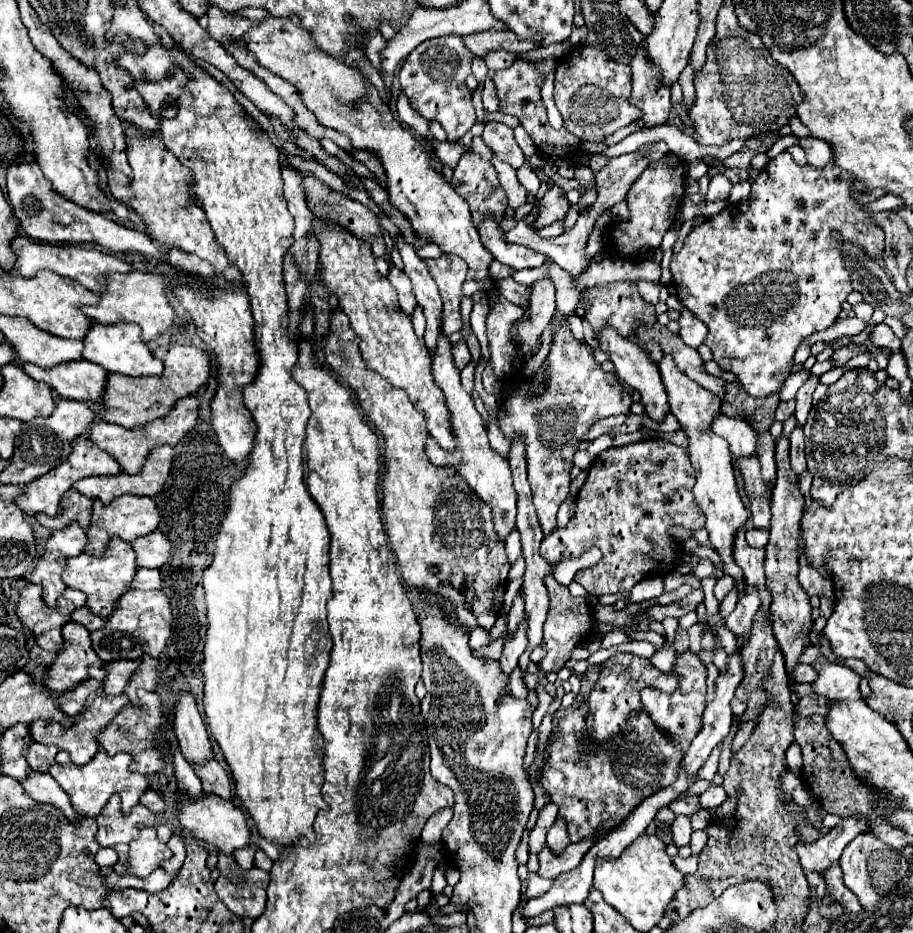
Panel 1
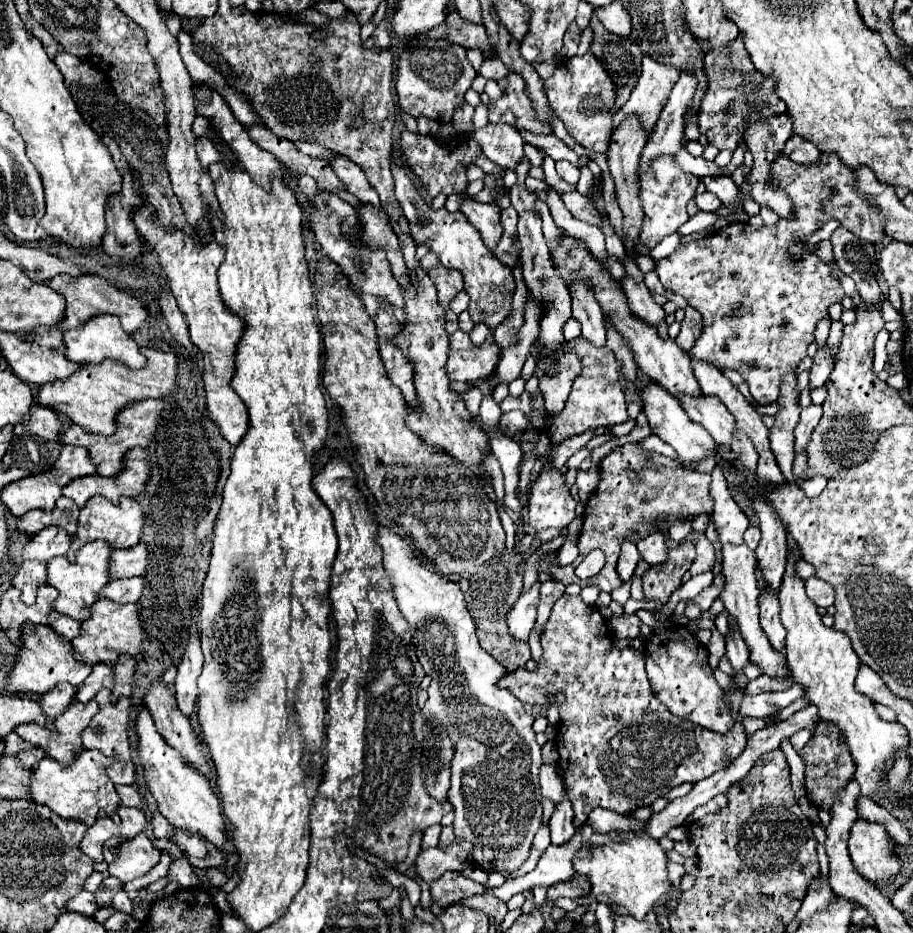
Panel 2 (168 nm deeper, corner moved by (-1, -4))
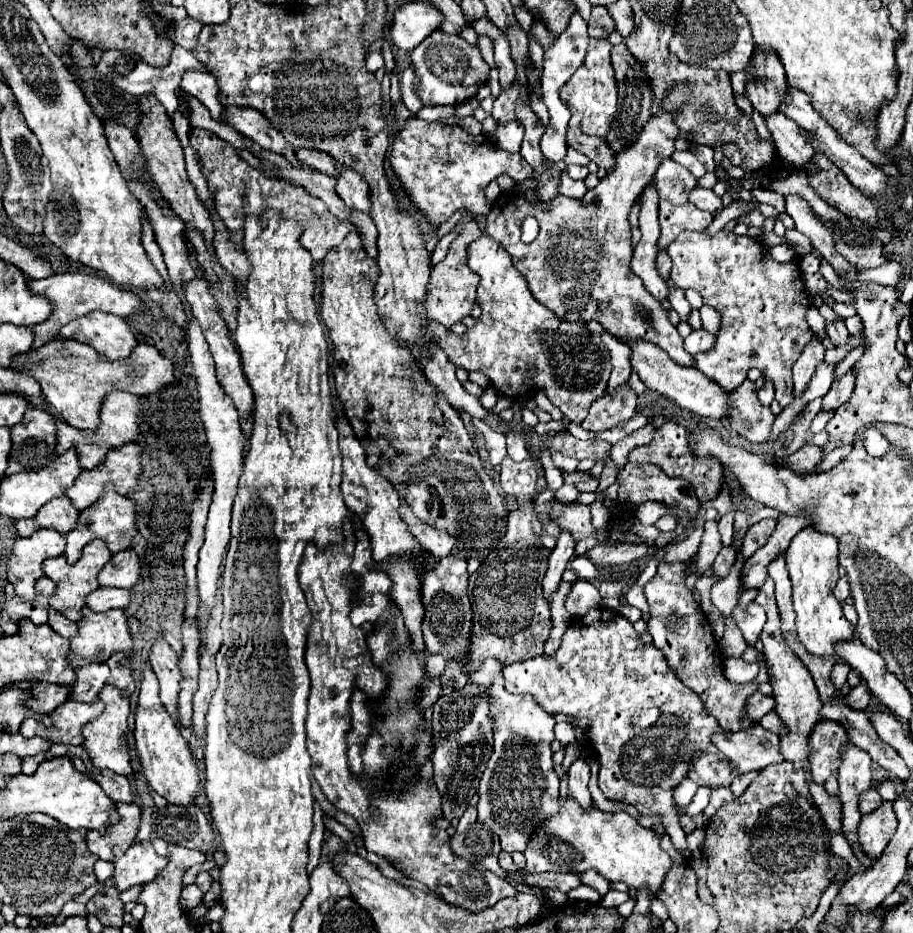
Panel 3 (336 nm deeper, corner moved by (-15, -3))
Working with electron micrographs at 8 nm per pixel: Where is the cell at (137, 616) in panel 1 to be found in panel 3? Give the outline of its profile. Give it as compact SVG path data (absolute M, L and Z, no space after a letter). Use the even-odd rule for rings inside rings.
M83 607L81 615L83 617L79 621L79 631L71 639L71 651L67 655L67 661L73 667L83 667L89 663L105 663L117 651L123 651L123 653L131 651L133 641L131 641L131 633L127 627L127 617L121 609L111 609L105 613L93 613L91 609Z

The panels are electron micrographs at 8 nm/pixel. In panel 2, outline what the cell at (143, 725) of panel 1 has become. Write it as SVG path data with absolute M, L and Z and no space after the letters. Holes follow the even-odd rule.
M101 690L95 696L97 704L99 704L99 712L93 716L89 728L81 734L83 738L83 746L87 750L101 750L105 756L115 758L113 766L107 770L109 778L115 784L133 784L135 782L135 764L131 762L131 746L129 746L129 706L131 700L129 698L119 698L115 704L111 702L111 692L109 690Z

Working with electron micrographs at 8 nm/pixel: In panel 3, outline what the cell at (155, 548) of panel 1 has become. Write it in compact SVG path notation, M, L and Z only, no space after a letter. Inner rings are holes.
M125 549L115 553L107 567L99 573L99 585L101 587L121 587L121 589L131 589L137 579L139 579L139 557L135 551Z

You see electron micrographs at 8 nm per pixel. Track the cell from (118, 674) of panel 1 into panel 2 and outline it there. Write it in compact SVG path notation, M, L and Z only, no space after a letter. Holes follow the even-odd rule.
M95 664L91 676L85 680L85 684L79 686L77 700L85 704L93 700L93 696L97 696L97 692L103 688L113 690L113 668L107 664Z

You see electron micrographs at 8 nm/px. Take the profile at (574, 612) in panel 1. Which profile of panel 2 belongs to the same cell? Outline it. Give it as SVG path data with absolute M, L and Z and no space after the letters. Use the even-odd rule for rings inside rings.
M563 594L555 602L551 610L551 618L547 620L545 630L541 634L541 646L543 646L543 656L535 672L527 672L521 668L517 672L507 674L501 680L501 684L509 688L523 703L531 705L545 704L549 701L549 696L555 694L557 690L563 690L567 694L567 704L559 710L561 718L559 732L562 733L557 738L557 752L559 752L557 766L563 774L563 784L573 804L575 828L579 828L587 820L589 812L597 806L613 812L629 814L639 806L643 806L649 794L657 794L659 798L683 782L697 782L711 776L717 770L727 768L745 748L747 740L741 726L741 720L745 716L759 716L759 718L771 716L805 694L803 686L799 684L795 684L785 692L775 692L775 694L759 694L759 696L745 694L739 710L739 720L727 734L715 734L711 730L699 728L697 724L673 716L661 702L655 700L645 672L643 650L611 648L611 636L601 612L597 610L597 606L585 604L579 596Z

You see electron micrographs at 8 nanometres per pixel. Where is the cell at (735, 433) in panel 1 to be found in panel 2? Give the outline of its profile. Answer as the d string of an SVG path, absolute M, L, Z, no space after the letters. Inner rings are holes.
M683 396L681 406L689 414L689 418L697 424L701 424L713 440L717 440L719 446L731 446L737 424L733 414L725 408L725 404L713 396Z

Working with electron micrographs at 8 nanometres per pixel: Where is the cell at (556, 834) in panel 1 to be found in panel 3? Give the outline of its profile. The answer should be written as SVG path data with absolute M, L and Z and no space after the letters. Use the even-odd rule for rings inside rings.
M579 757L569 767L569 793L581 803L581 807L591 807L591 793L587 789L587 781L589 781L589 765L585 763L585 759Z

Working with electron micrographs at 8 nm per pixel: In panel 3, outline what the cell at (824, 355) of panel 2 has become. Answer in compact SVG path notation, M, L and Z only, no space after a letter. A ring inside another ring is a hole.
M837 317L835 321L827 321L827 327L825 329L827 329L829 339L835 345L843 345L847 341L847 337L849 337L849 331L847 331L847 327L843 323L843 317Z

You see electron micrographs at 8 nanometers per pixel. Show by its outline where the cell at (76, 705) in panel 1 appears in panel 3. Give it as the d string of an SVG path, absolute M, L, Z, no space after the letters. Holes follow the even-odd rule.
M35 683L31 687L31 699L27 699L27 707L35 713L51 713L55 707L69 699L67 685L53 685L53 683Z

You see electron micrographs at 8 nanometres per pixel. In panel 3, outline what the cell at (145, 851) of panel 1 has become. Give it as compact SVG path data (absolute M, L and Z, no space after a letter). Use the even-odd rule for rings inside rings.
M141 841L131 845L125 853L117 847L113 849L113 885L117 891L125 891L133 885L143 885L155 879L155 875L167 865L167 859L159 857L151 845L151 841Z

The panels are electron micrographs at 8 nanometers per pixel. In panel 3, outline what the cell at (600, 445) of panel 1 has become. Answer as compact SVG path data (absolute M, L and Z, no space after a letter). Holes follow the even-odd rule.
M551 455L551 459L554 465L567 472L577 471L577 465L579 461L577 459L565 456L565 455Z

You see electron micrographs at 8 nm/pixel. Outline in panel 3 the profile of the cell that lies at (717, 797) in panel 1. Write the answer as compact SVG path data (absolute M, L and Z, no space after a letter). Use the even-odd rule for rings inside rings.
M719 787L719 789L711 789L711 799L709 799L709 805L705 807L705 815L707 817L713 817L715 815L715 811L723 805L723 803L729 803L729 801L733 801L735 797L733 797L733 793L731 793L731 789L729 787Z

